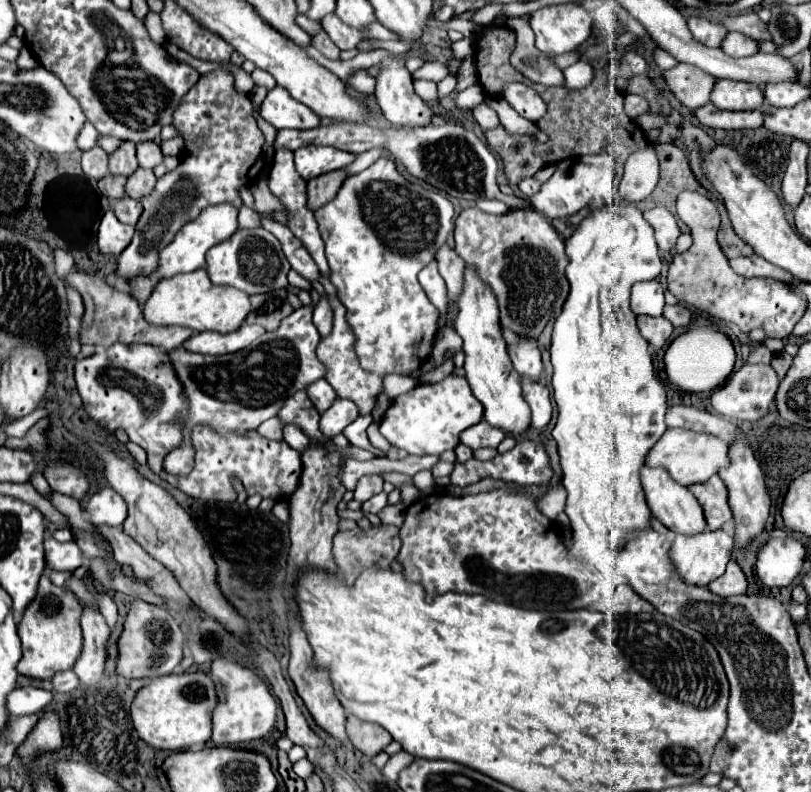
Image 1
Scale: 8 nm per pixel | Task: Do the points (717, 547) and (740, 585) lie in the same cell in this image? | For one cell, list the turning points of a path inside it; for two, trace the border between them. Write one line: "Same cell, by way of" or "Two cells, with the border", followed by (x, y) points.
Two cells, with the border (707, 586), (725, 573), (729, 561), (733, 559)

